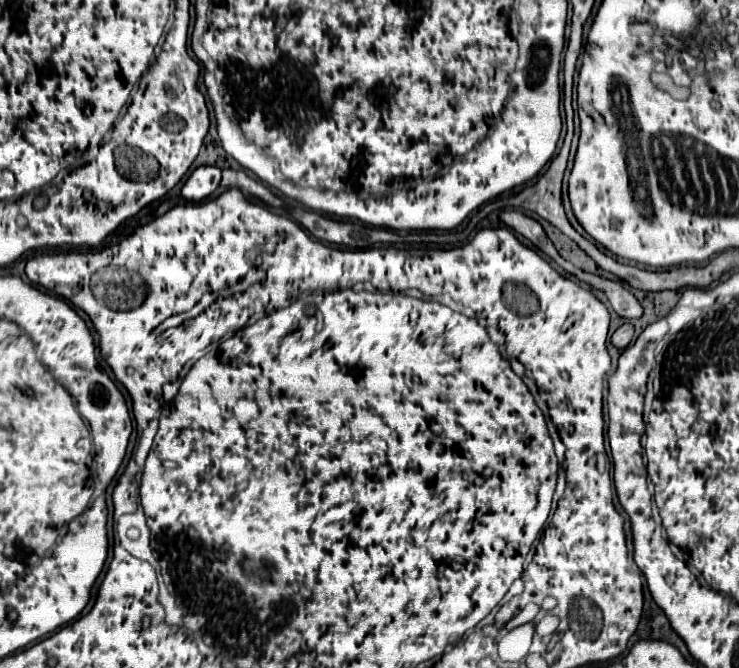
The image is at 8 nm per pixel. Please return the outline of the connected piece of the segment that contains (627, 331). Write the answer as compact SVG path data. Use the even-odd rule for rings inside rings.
M626 322L626 324L622 324L622 326L612 334L610 342L612 342L612 346L624 350L624 348L632 342L632 334L634 334L634 330L632 330L632 326Z

